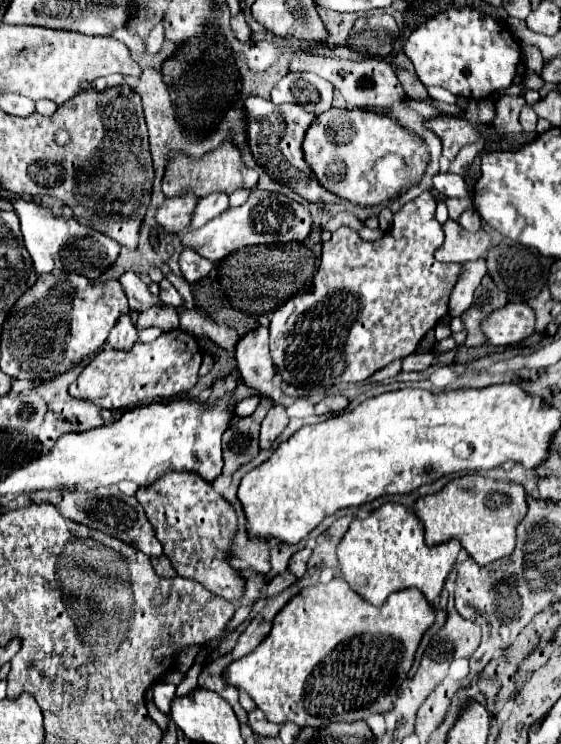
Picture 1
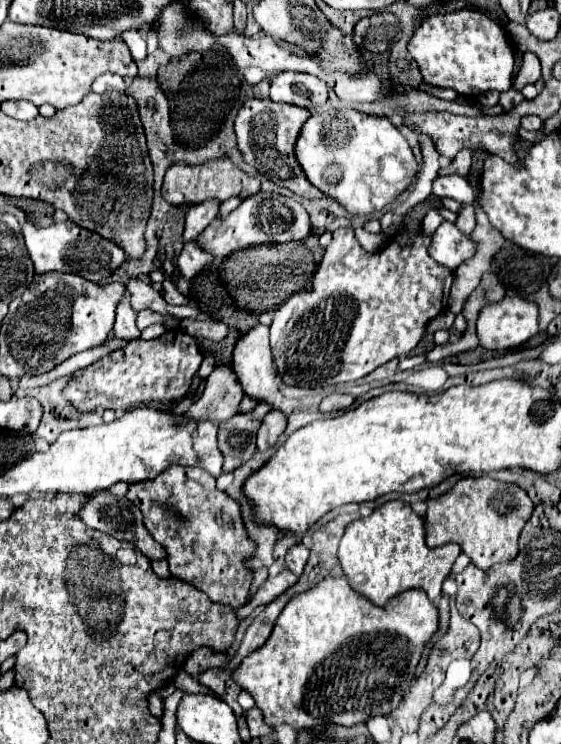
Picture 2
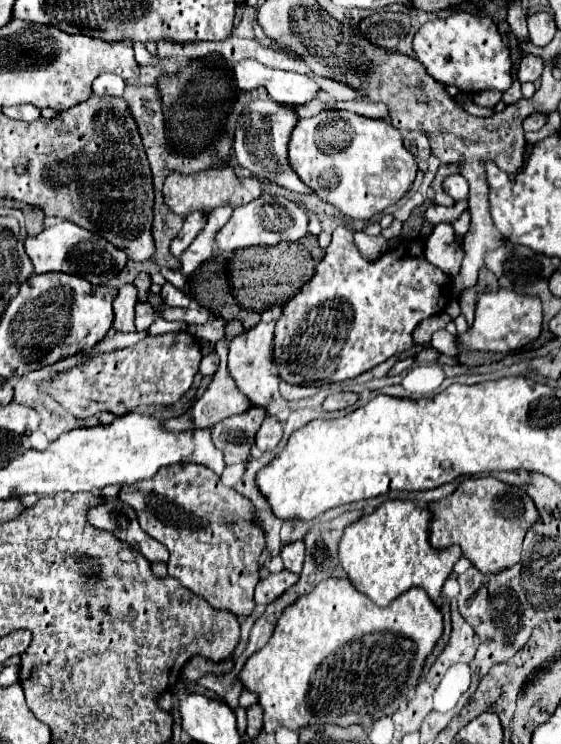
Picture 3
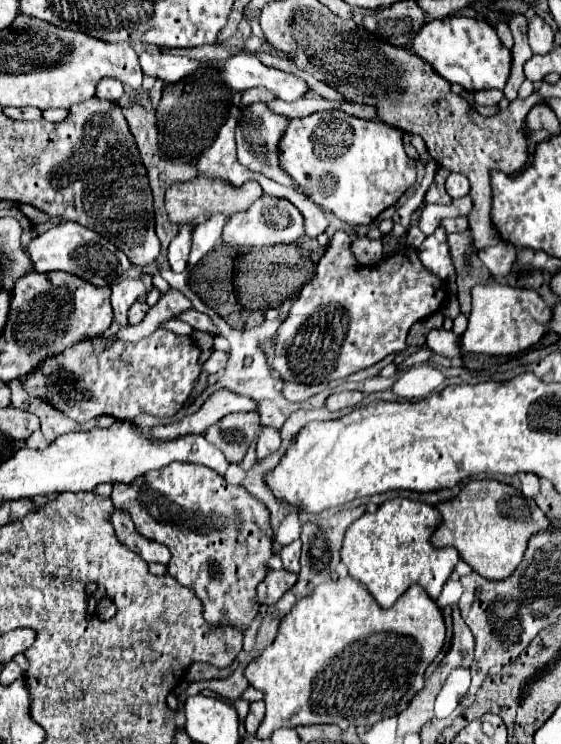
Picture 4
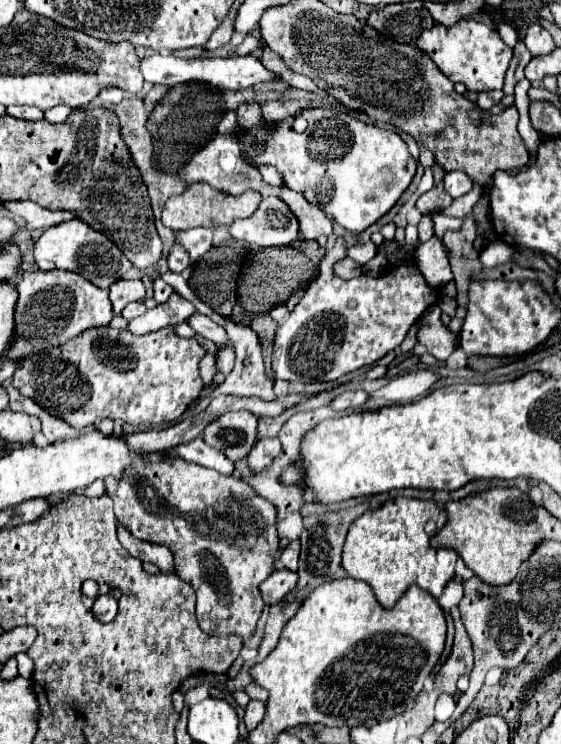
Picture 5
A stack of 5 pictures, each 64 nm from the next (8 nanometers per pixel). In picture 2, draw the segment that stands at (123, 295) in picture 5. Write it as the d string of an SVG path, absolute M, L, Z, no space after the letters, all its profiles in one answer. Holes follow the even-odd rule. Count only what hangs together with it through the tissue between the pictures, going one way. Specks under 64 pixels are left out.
M128 292L124 294L124 298L120 300L120 304L116 308L116 322L114 322L112 336L118 340L126 340L126 342L140 338L140 330L136 326L136 312L130 306Z

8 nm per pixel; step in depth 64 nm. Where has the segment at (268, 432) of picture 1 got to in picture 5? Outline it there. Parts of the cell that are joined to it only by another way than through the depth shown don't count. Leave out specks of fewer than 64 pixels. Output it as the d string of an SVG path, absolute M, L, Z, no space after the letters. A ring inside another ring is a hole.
M260 438L248 454L248 468L252 472L264 472L270 468L272 460L280 454L278 438Z

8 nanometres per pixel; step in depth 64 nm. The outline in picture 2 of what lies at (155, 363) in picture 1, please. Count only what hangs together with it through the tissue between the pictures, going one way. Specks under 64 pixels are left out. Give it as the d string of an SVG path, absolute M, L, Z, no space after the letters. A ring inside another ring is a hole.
M176 328L174 332L168 330L166 334L162 334L160 338L154 338L154 340L134 340L130 344L126 344L124 348L104 356L102 360L90 364L88 368L82 368L78 370L66 386L72 388L74 392L74 408L78 408L78 412L94 412L98 408L102 410L132 410L136 408L138 404L148 404L152 400L178 400L182 398L190 384L192 384L192 378L194 374L198 372L200 368L200 362L202 362L202 352L198 348L198 342L186 334L184 330Z

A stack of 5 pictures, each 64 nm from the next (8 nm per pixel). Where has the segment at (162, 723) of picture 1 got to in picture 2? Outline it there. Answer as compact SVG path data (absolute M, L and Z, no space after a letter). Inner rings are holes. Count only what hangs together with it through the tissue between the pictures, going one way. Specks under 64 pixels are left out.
M156 692L152 693L150 695L149 701L149 710L150 713L153 716L156 716L156 718L162 718L163 710L164 710L164 702L163 700L158 696Z

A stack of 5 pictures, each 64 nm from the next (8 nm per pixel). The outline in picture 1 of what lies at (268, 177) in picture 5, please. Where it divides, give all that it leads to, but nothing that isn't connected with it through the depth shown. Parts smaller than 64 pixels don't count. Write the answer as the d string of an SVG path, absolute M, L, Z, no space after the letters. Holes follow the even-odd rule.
M248 96L244 100L242 114L246 120L246 138L250 152L256 158L258 166L264 168L274 182L292 188L308 202L340 202L338 196L326 192L320 184L316 184L310 168L306 168L306 162L302 160L302 136L306 134L306 128L312 124L314 114L306 112L298 104L274 104L258 96Z

